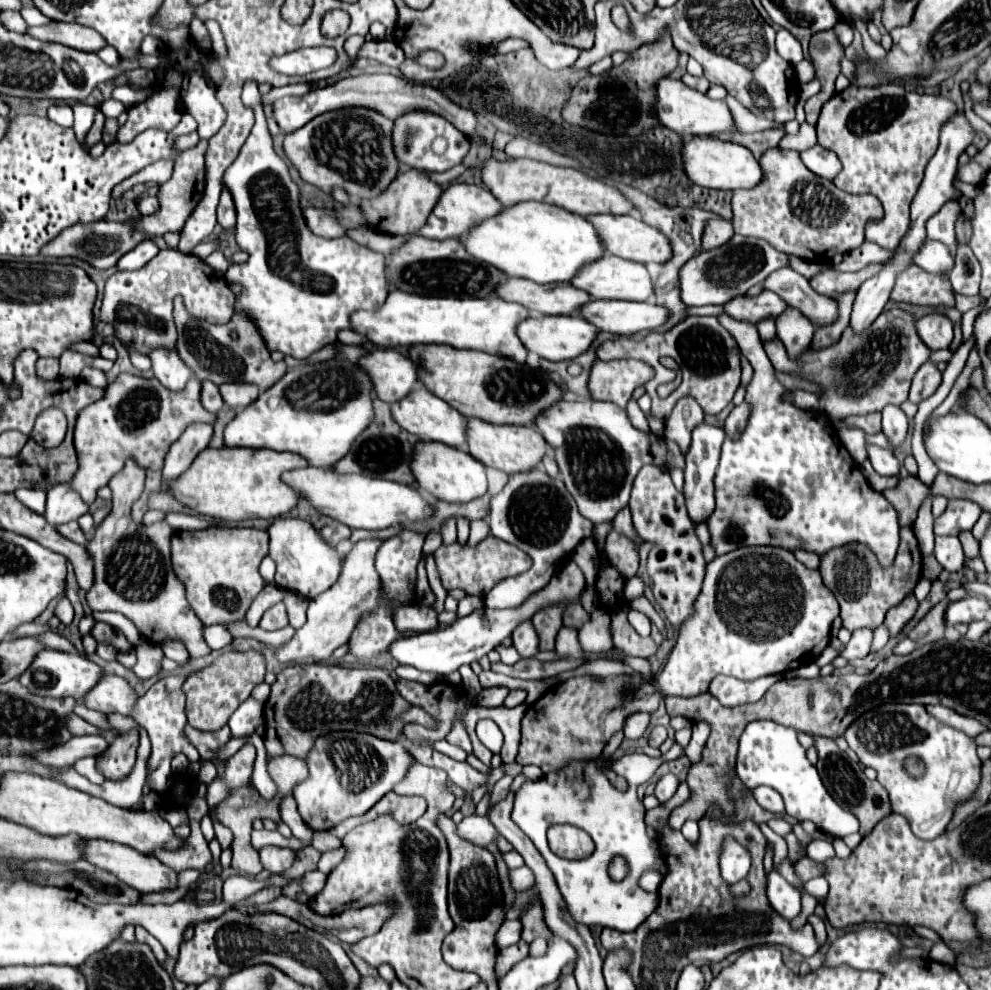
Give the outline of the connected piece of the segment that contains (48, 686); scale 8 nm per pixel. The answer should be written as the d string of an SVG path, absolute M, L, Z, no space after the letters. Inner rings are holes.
M44 648L40 650L40 654L36 654L32 666L28 666L28 670L18 680L30 692L40 694L40 696L74 696L76 700L80 700L82 694L88 692L102 674L104 674L102 668L84 656L64 654L60 650Z

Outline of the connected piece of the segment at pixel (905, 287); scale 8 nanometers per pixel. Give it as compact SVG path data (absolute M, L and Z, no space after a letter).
M914 264L898 276L890 298L930 308L954 308L952 284Z

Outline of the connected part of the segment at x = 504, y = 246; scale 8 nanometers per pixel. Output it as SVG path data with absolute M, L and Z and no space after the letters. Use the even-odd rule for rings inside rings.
M534 200L504 206L500 216L486 218L480 226L468 230L460 242L464 242L468 254L500 268L506 276L528 278L540 284L570 282L584 264L604 256L604 246L584 216Z

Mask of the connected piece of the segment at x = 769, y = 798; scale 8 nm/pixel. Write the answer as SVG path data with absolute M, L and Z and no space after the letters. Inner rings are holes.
M758 786L756 790L752 790L752 794L754 794L756 802L758 802L764 810L774 812L774 814L784 812L784 802L782 802L782 796L780 796L776 790L772 790L770 786Z

